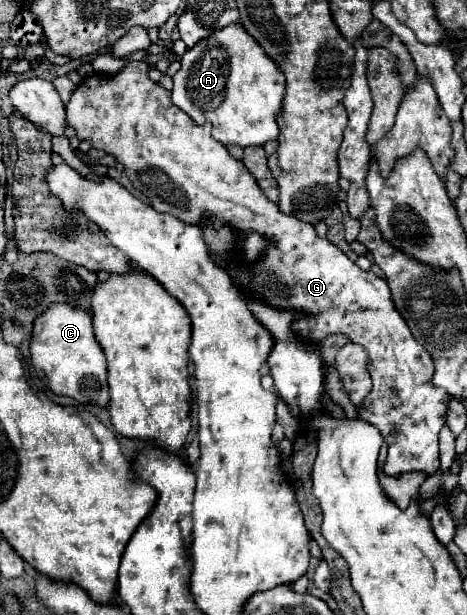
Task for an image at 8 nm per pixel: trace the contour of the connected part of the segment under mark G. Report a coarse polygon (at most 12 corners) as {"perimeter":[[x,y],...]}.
{"perimeter":[[147,61],[83,77],[79,141],[153,209],[273,241],[229,269],[369,351],[383,471],[439,469],[449,395],[385,279],[279,211]]}

